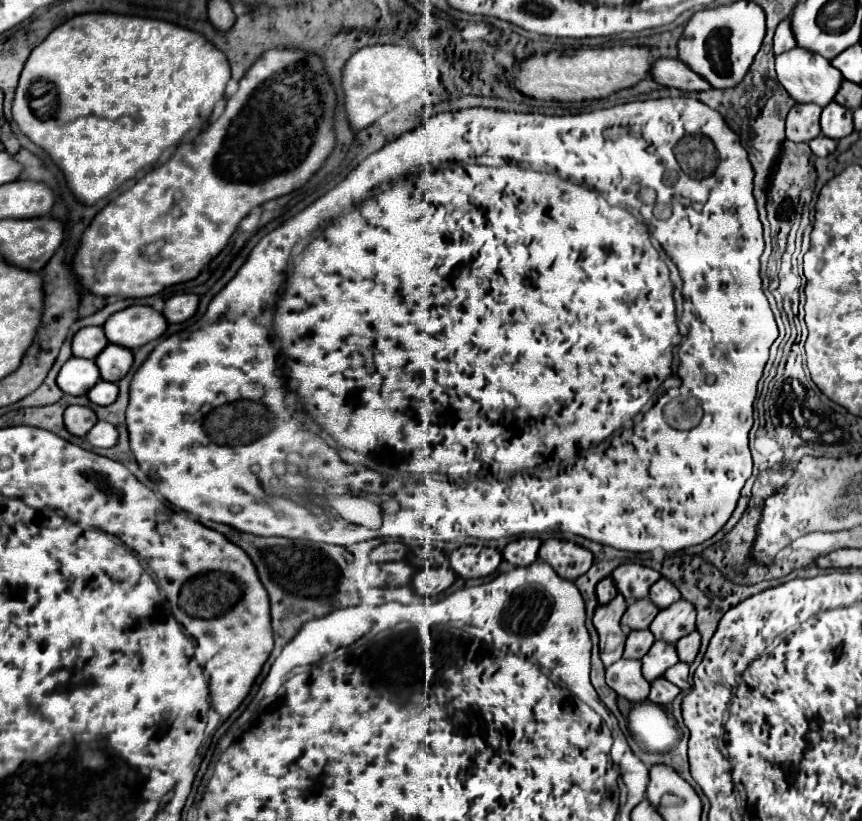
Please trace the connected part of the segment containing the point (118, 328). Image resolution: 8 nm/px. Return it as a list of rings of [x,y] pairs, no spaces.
[[[132,305],[118,313],[114,313],[106,323],[104,331],[110,343],[136,349],[164,335],[168,327],[166,317],[148,307],[148,305]]]

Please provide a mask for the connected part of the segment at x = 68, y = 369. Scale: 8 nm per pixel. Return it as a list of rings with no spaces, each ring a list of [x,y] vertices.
[[[72,357],[58,373],[58,387],[68,395],[86,395],[100,381],[100,369],[90,359]]]

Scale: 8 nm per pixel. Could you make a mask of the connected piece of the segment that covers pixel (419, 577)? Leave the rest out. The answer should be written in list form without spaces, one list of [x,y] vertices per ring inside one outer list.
[[[440,565],[440,569],[422,569],[412,579],[412,587],[418,595],[434,597],[442,591],[446,591],[456,579],[456,573],[450,569],[450,565]]]

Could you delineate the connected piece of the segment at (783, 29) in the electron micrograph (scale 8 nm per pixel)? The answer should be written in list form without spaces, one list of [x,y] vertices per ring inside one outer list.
[[[782,21],[774,35],[774,55],[790,51],[792,47],[796,47],[796,41],[794,41],[794,35],[790,29],[790,21]]]

